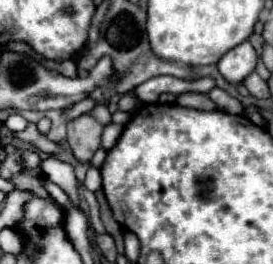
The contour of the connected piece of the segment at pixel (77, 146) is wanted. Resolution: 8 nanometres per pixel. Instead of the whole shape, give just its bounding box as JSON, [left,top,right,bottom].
[68,114,102,162]

